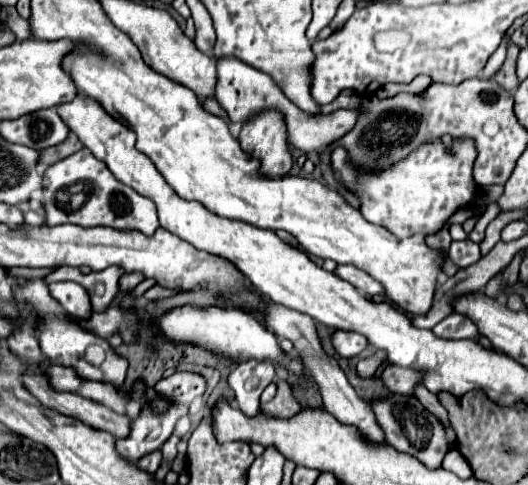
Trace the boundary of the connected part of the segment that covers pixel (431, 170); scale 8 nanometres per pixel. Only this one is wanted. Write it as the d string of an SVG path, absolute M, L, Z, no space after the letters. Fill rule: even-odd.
M455 139L453 155L445 151L441 141L431 141L415 149L399 165L393 165L391 169L379 173L359 173L359 169L355 169L355 165L347 161L347 151L335 149L331 153L331 169L335 173L341 173L337 177L361 199L361 213L367 221L383 225L397 237L425 237L429 233L437 233L449 219L449 215L455 209L465 207L477 193L477 185L471 175L473 159L473 143Z

